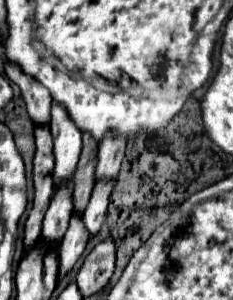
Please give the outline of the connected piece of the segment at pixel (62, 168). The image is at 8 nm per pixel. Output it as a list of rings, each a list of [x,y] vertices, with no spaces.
[[[52,103],[50,115],[52,115],[50,133],[54,137],[54,159],[56,159],[54,183],[58,185],[62,179],[70,177],[76,169],[82,149],[82,133],[78,131],[78,127],[74,127],[74,123],[70,123],[70,119],[66,119],[66,113],[62,111],[62,107],[58,107],[58,103]]]

